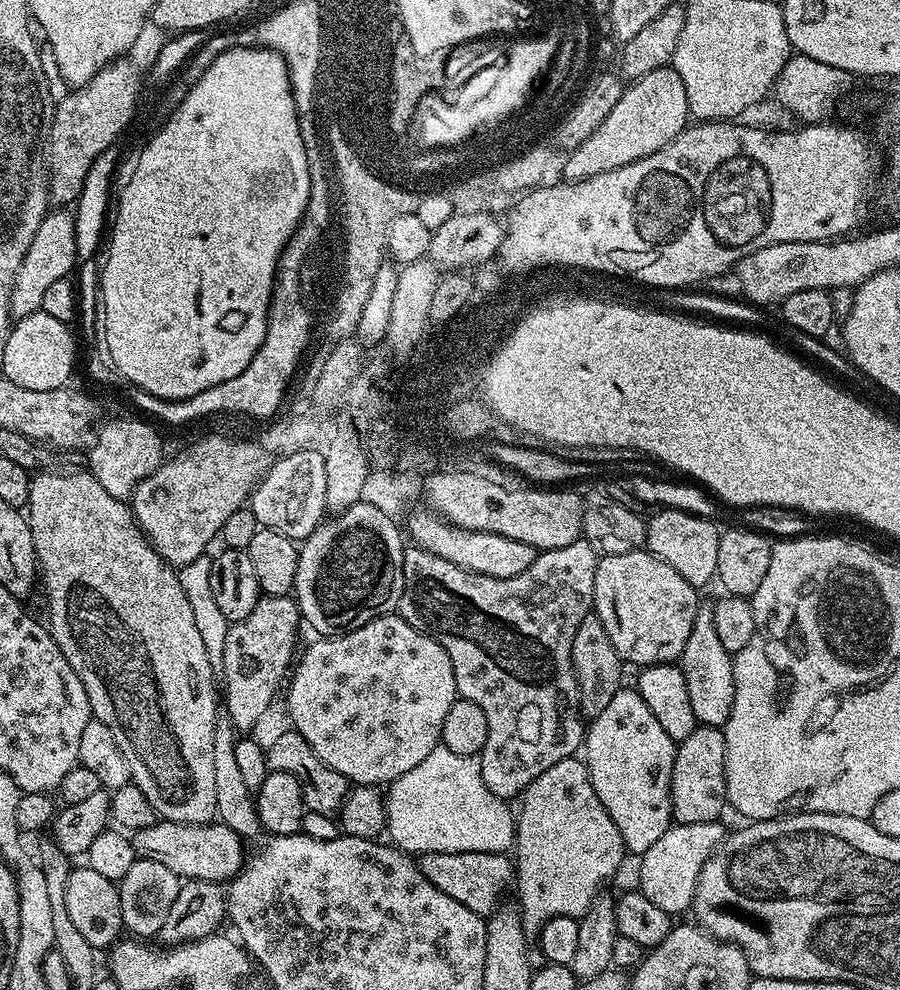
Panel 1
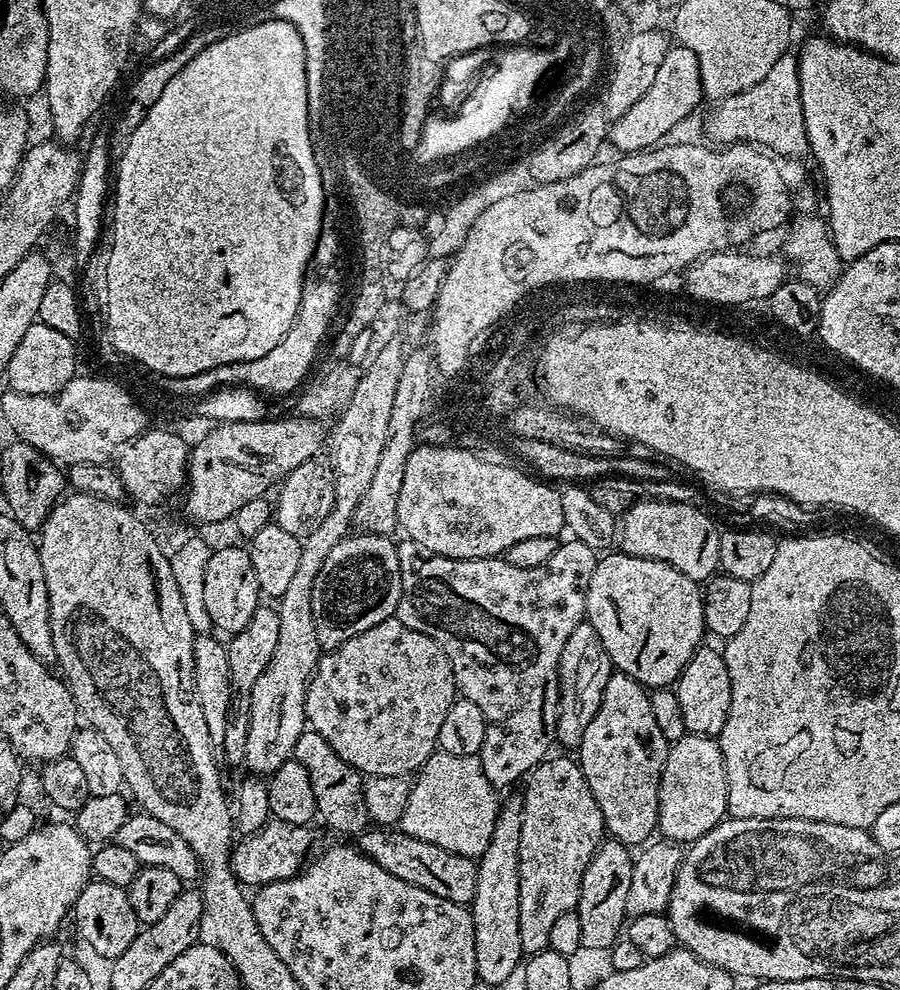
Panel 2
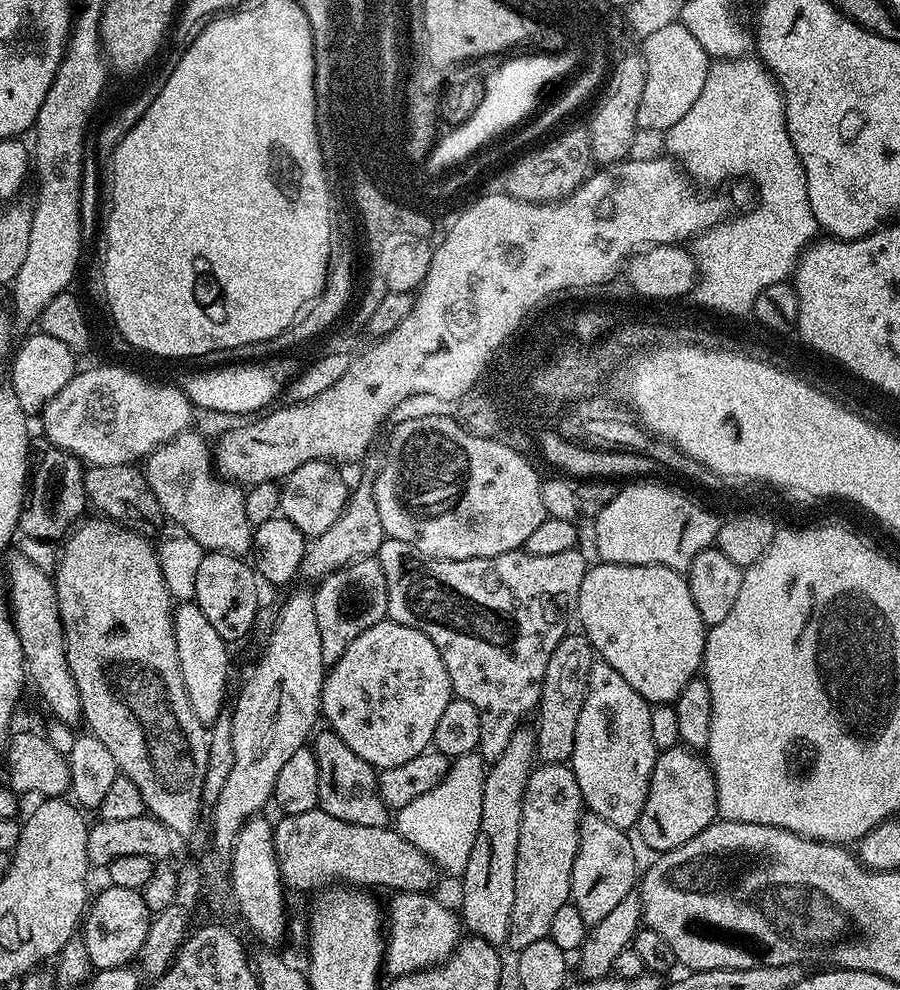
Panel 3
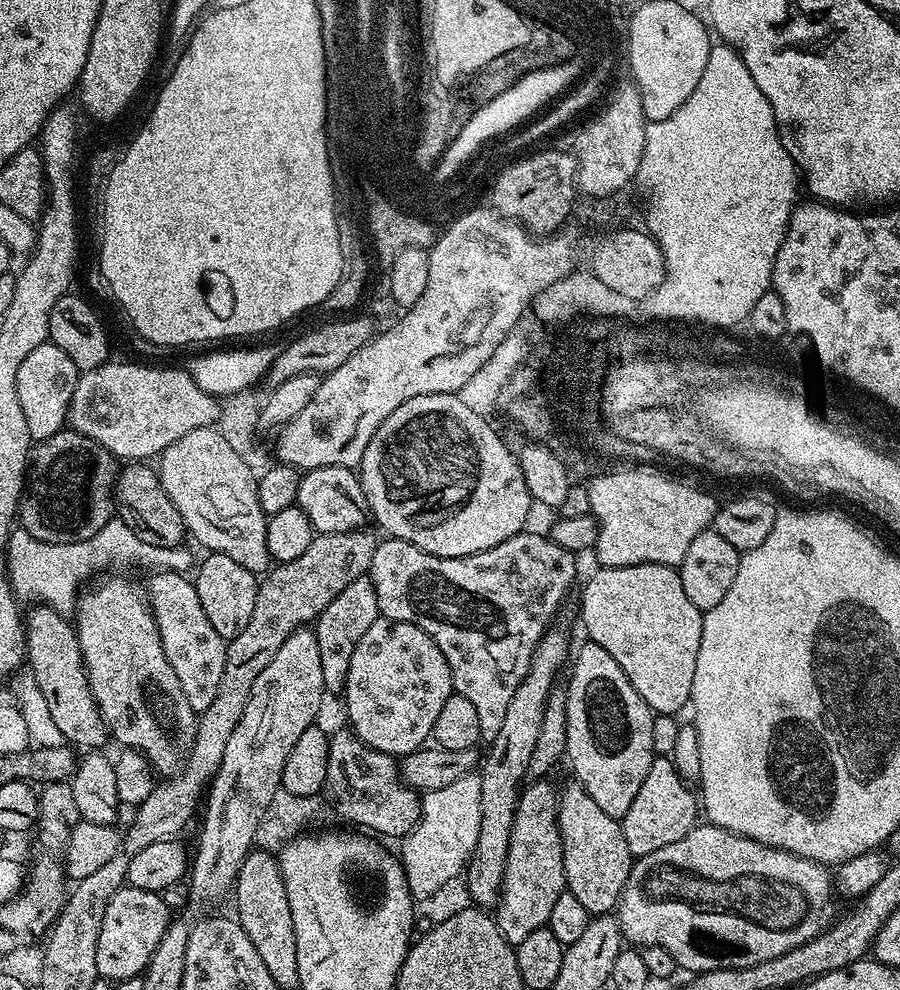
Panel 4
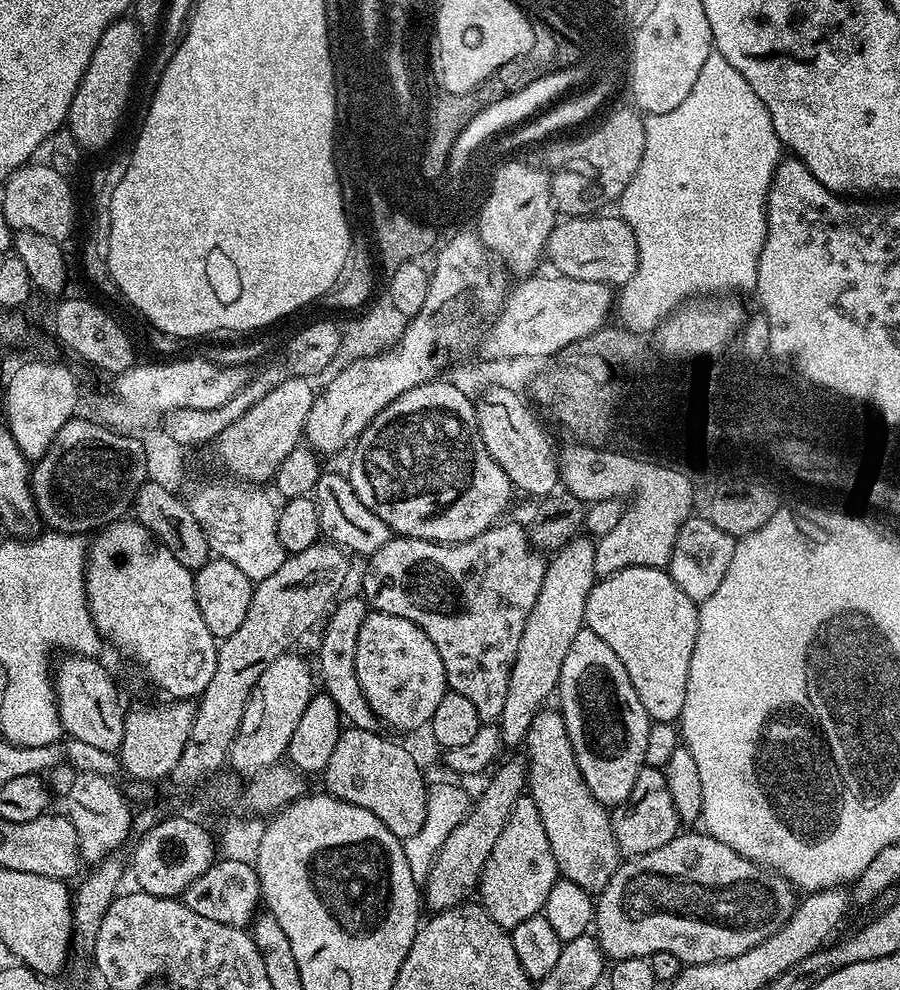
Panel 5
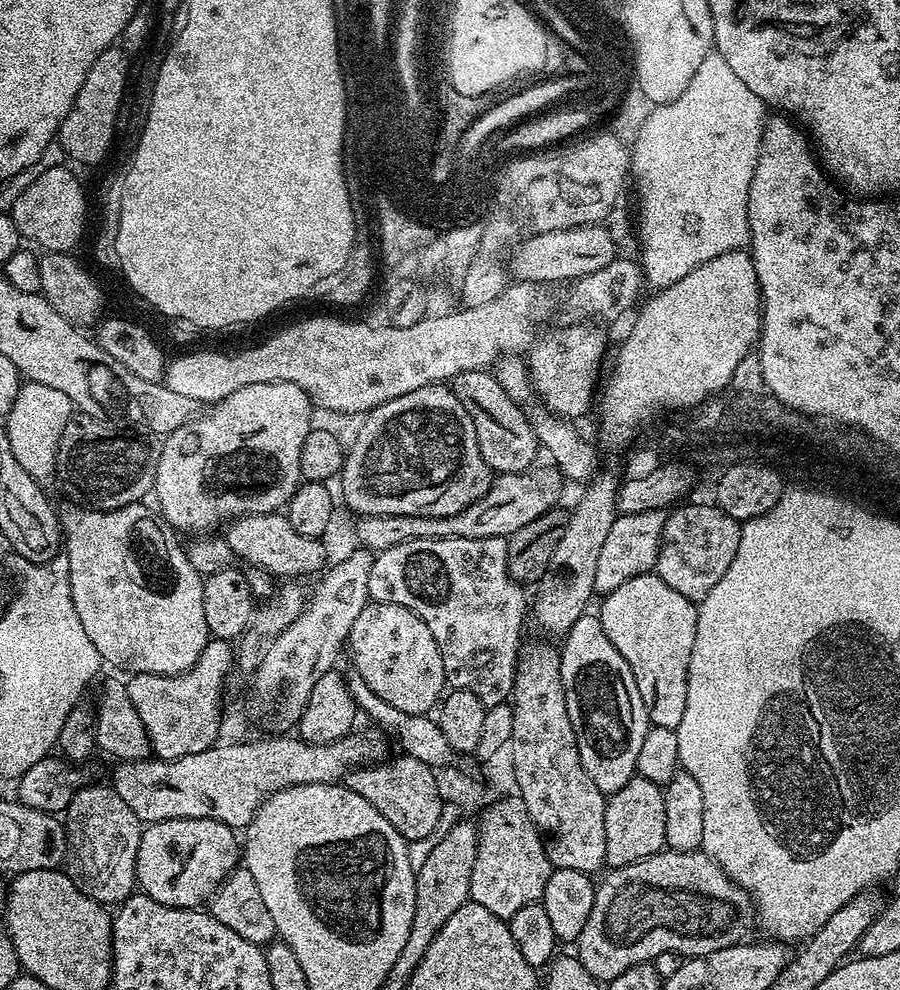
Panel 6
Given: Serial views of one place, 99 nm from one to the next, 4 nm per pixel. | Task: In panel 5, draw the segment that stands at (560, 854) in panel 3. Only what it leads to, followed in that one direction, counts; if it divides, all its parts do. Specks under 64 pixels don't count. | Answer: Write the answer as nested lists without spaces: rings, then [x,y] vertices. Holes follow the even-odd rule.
[[[522,795],[518,802],[514,802],[514,810],[510,810],[510,818],[506,818],[506,826],[502,826],[502,834],[498,834],[498,842],[494,842],[490,858],[486,858],[486,866],[482,870],[478,885],[479,903],[499,927],[511,930],[518,926],[518,922],[526,922],[526,918],[534,918],[543,913],[546,898],[550,898],[550,890],[555,886],[557,879],[554,850],[550,850],[550,838],[546,838],[542,814],[538,814],[538,806],[534,806],[531,796]]]

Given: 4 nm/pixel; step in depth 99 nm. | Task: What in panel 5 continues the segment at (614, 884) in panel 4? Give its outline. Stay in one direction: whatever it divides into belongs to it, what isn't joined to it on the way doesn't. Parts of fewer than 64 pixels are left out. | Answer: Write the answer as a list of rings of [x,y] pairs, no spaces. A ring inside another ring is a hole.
[[[545,706],[530,722],[526,741],[526,759],[528,761],[527,795],[531,796],[534,806],[538,806],[538,814],[542,814],[542,826],[546,830],[546,838],[550,838],[550,850],[554,850],[554,862],[557,873],[570,882],[578,882],[582,890],[598,894],[614,878],[614,874],[622,863],[618,850],[618,842],[614,838],[612,818],[609,809],[590,794],[590,786],[586,786],[586,778],[582,778],[582,770],[578,770],[578,758],[574,754],[574,746],[566,734],[564,715],[555,707]]]

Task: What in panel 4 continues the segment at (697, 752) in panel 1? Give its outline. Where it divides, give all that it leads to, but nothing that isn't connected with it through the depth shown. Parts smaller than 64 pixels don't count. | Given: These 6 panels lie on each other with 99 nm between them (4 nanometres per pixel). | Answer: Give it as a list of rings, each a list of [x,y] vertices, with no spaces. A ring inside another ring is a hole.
[[[656,756],[650,770],[642,782],[634,802],[630,802],[630,810],[619,817],[620,829],[626,838],[626,846],[630,846],[630,854],[634,858],[654,854],[654,850],[662,850],[662,846],[670,846],[670,842],[678,842],[696,827],[698,823],[698,796],[690,789],[689,781],[678,774],[672,759]]]

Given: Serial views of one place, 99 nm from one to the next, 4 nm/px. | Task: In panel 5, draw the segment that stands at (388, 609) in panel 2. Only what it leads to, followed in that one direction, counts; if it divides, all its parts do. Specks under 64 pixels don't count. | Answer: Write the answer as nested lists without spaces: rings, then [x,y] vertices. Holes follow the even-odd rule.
[[[345,595],[329,611],[323,621],[324,633],[320,636],[320,649],[316,652],[315,663],[318,665],[318,680],[324,683],[323,695],[338,706],[341,717],[351,727],[362,730],[376,730],[381,727],[380,719],[370,710],[370,702],[366,702],[366,694],[362,694],[362,686],[356,677],[356,659],[358,658],[358,630],[362,630],[362,622],[366,622],[369,614],[368,601],[359,595]]]

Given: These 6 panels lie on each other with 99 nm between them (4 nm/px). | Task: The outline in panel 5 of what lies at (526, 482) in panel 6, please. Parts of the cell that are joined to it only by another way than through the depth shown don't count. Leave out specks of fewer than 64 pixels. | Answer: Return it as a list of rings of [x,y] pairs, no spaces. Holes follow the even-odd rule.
[[[321,471],[316,483],[314,499],[318,506],[320,531],[325,541],[331,542],[349,553],[357,552],[361,558],[367,558],[373,556],[378,550],[382,550],[382,546],[386,546],[393,540],[392,528],[386,526],[386,522],[382,522],[382,518],[378,518],[378,514],[374,514],[370,510],[366,510],[366,506],[362,506],[362,498],[358,498],[358,494],[354,494],[354,486],[348,481],[348,477],[343,471]]]

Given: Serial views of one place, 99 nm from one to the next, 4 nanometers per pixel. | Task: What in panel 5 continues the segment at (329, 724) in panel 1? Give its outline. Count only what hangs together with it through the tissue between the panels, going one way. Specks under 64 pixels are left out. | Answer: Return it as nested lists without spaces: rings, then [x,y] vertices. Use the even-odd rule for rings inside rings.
[[[375,610],[369,611],[366,622],[362,622],[362,630],[358,630],[358,658],[356,659],[356,677],[362,686],[362,694],[366,694],[366,702],[370,702],[370,710],[380,719],[381,725],[389,724],[400,732],[412,732],[415,728],[431,725],[434,710],[438,710],[438,702],[442,702],[445,692],[449,691],[448,679],[442,666],[442,654],[438,654],[438,646],[430,642],[430,638],[410,618],[398,618],[398,614],[386,614]]]

